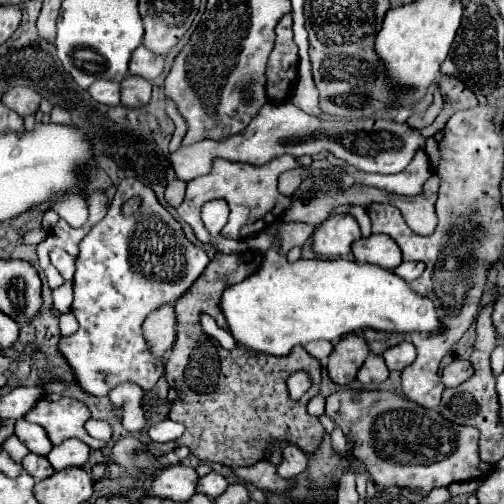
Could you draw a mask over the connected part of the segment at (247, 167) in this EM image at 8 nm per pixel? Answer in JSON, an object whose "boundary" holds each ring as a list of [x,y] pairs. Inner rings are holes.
{"boundary":[[[282,155],[274,158],[264,166],[252,166],[248,162],[230,162],[230,160],[214,160],[212,172],[206,176],[200,176],[194,182],[188,182],[184,202],[176,208],[178,216],[192,226],[196,238],[206,244],[210,240],[210,234],[200,218],[200,210],[210,200],[226,200],[230,206],[230,218],[228,224],[222,228],[222,234],[232,240],[246,240],[250,236],[256,236],[258,232],[266,230],[270,224],[274,224],[286,208],[290,208],[294,196],[284,196],[278,192],[278,176],[282,172],[302,168],[302,177],[319,177],[324,175],[323,170],[312,171],[298,164],[298,160],[291,155]],[[258,222],[258,224],[256,224]]]}

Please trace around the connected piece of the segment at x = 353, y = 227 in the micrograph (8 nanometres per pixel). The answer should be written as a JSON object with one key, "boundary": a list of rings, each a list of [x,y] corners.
{"boundary":[[[336,214],[324,220],[312,234],[314,252],[320,258],[338,258],[350,252],[354,240],[360,238],[356,220],[348,214]]]}

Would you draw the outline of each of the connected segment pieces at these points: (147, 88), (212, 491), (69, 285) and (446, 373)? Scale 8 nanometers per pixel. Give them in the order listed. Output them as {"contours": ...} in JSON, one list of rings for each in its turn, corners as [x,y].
{"contours":[[[[126,76],[120,82],[120,88],[122,88],[122,104],[134,108],[146,104],[152,94],[152,84],[142,76]]],[[[208,472],[206,476],[202,476],[202,478],[198,480],[196,492],[206,494],[206,496],[210,496],[210,498],[216,498],[216,496],[220,496],[220,494],[226,490],[226,486],[228,486],[228,482],[226,482],[224,476],[220,476],[220,474],[216,474],[216,472]]],[[[66,280],[60,288],[54,290],[54,306],[60,312],[68,312],[70,310],[70,306],[72,306],[72,288],[74,288],[74,282]]],[[[456,360],[442,370],[444,386],[458,386],[458,384],[466,382],[470,376],[474,376],[474,368],[468,360]]]]}

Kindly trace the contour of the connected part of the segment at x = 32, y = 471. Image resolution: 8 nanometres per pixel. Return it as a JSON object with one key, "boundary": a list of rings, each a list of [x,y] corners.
{"boundary":[[[28,454],[24,460],[22,460],[22,466],[24,466],[24,470],[30,474],[30,476],[34,476],[34,480],[36,482],[40,482],[40,480],[44,480],[44,478],[48,478],[48,476],[52,476],[56,470],[52,468],[52,464],[48,462],[48,458],[46,456],[40,456],[40,454]]]}

